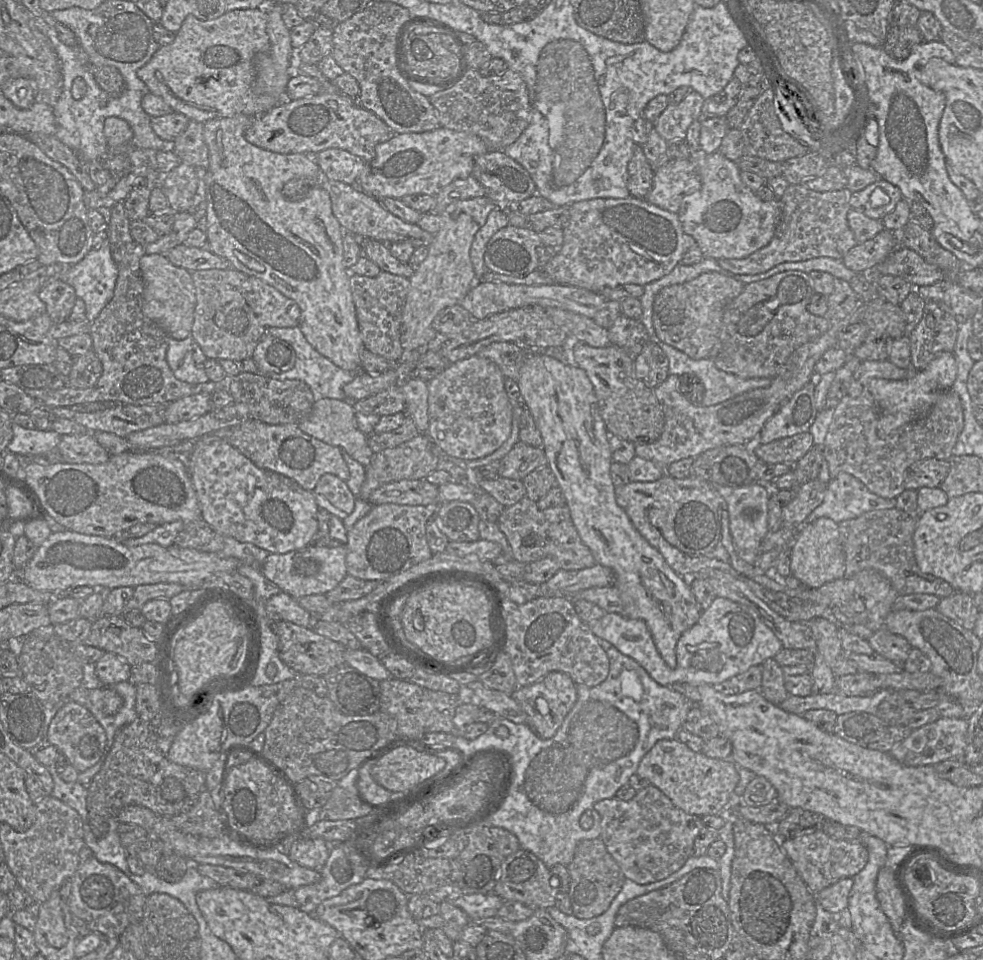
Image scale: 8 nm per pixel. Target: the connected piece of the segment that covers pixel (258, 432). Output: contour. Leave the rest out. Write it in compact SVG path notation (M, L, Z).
M249 419L230 431L226 441L249 458L257 467L282 474L296 481L302 488L314 491L320 477L326 473L336 475L345 482L350 476L349 468L342 457L342 450L304 433L297 423L270 425Z

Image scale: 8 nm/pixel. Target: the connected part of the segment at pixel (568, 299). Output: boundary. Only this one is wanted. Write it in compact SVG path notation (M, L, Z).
M477 280L462 300L461 305L475 320L484 319L492 314L510 309L528 306L556 307L593 319L605 301L604 297L597 292L570 285L551 284L528 286L508 284L502 281Z

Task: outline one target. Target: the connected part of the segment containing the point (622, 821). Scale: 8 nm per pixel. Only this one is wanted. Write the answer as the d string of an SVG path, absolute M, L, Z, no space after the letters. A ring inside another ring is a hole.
M651 784L637 791L630 800L624 801L616 797L607 798L597 801L594 808L601 816L600 838L607 851L617 862L625 878L638 884L662 880L679 870L692 856L694 840L704 827L699 816L687 814L677 808L663 792Z

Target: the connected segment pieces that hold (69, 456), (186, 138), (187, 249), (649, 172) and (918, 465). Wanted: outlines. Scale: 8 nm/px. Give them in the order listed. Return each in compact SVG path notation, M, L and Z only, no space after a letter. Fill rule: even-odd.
M91 432L81 435L62 435L57 449L63 463L103 464L111 457Z
M190 121L168 148L174 151L181 162L195 168L208 166L209 151L203 136L203 123Z
M185 243L175 246L166 253L168 260L175 266L189 272L208 269L226 269L230 262L206 248L187 246Z
M635 143L635 150L628 163L627 187L630 195L636 198L645 198L653 186L655 170L649 164L642 145Z
M927 458L910 465L904 474L903 486L906 490L938 488L950 470L948 460Z

